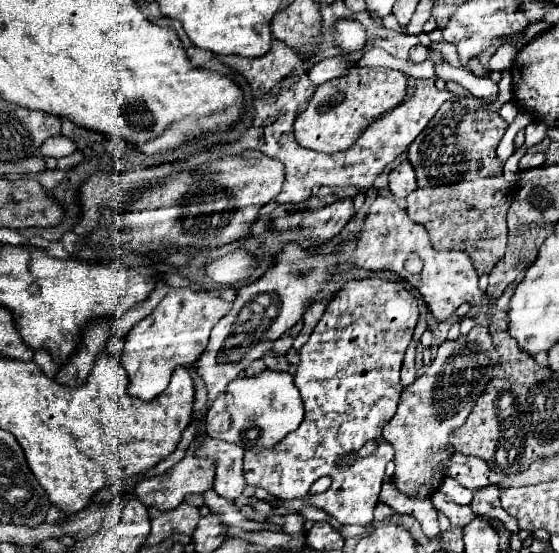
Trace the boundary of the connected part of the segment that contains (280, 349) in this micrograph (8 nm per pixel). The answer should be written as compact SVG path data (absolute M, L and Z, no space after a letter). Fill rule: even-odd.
M298 321L292 329L288 329L288 333L284 333L280 339L276 339L276 341L274 341L274 347L272 347L274 355L286 355L286 353L292 349L292 343L294 343L294 339L298 337L300 329L302 329L302 321Z

